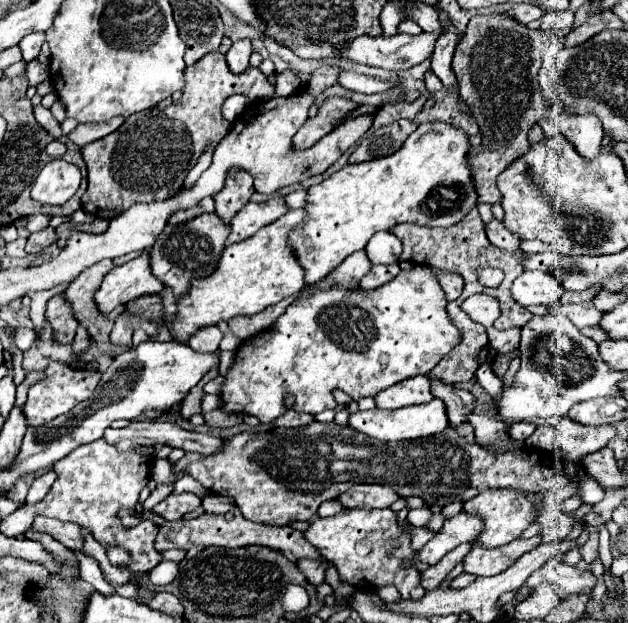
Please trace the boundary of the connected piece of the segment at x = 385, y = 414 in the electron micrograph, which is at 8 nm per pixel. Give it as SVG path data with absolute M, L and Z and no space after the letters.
M434 398L428 404L420 404L420 406L412 406L412 408L398 408L398 410L374 408L368 412L356 412L356 414L350 414L348 426L354 428L356 432L362 432L380 442L398 442L398 440L416 440L416 438L424 438L424 436L442 432L448 426L448 416L446 416L444 402Z

